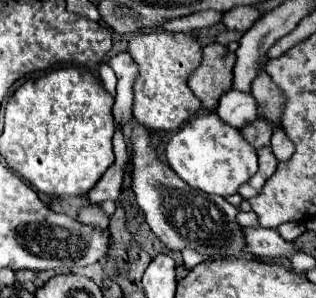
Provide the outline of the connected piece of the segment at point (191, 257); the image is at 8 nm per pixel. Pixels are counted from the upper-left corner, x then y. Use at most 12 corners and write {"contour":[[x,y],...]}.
{"contour":[[182,251],[184,265],[188,269],[202,261],[208,261],[206,255],[198,251]]}

